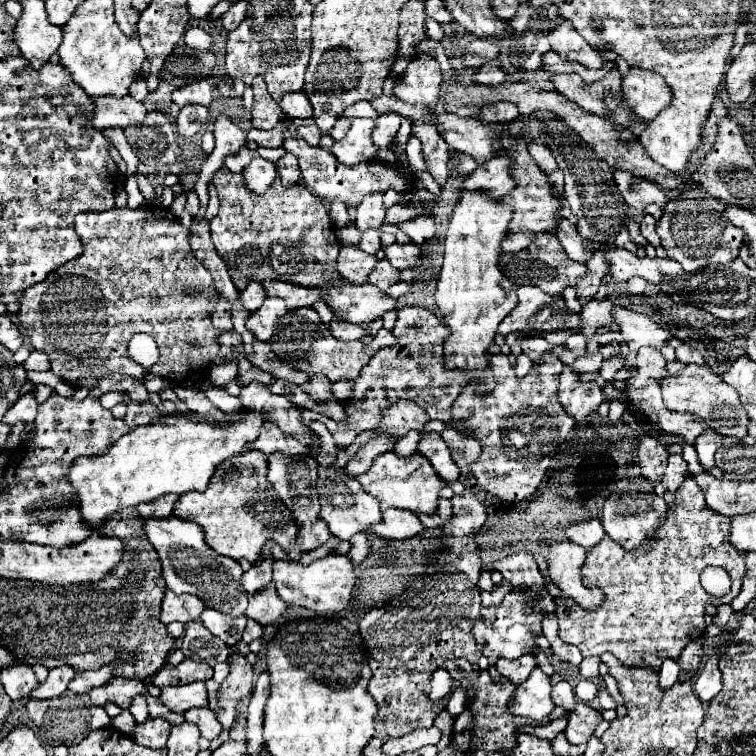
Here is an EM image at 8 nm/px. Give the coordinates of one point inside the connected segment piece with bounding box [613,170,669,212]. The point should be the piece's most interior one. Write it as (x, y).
(638, 193)

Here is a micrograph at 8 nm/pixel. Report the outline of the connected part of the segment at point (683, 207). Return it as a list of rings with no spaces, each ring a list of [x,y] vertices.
[[[703,188],[683,192],[679,198],[671,200],[663,210],[663,218],[657,222],[657,234],[661,236],[661,246],[667,250],[667,256],[677,260],[687,272],[735,260],[745,234],[743,228],[725,221],[724,210],[727,205],[709,196]]]

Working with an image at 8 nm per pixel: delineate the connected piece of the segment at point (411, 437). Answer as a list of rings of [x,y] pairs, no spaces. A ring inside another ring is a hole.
[[[407,432],[403,438],[399,438],[399,440],[397,440],[397,444],[395,444],[393,452],[395,452],[395,454],[399,454],[399,456],[411,456],[411,454],[415,452],[415,448],[417,448],[419,436],[421,436],[419,432]]]

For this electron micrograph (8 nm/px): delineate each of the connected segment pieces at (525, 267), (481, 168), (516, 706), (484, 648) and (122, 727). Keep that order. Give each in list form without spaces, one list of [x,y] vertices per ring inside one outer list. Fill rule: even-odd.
[[[539,234],[527,250],[515,252],[515,254],[501,254],[501,270],[505,272],[505,276],[511,282],[515,282],[515,286],[529,284],[529,286],[541,288],[543,292],[547,292],[551,296],[559,296],[561,290],[565,290],[567,286],[575,286],[575,280],[585,276],[587,266],[573,262],[565,254],[565,250],[559,244],[555,234]]]
[[[495,156],[477,166],[477,170],[463,182],[461,190],[487,190],[493,198],[501,198],[515,190],[515,180],[509,172],[511,158]]]
[[[537,666],[531,672],[531,676],[521,686],[517,686],[511,712],[515,716],[525,716],[541,722],[555,708],[555,702],[551,698],[551,688],[553,688],[551,678]]]
[[[509,592],[501,606],[481,608],[481,616],[477,618],[471,634],[477,640],[477,646],[483,656],[487,656],[489,664],[495,664],[497,658],[519,658],[521,654],[533,652],[535,636],[541,634],[541,612],[531,610],[529,602],[535,596],[523,596]]]
[[[123,710],[119,716],[115,716],[115,718],[111,720],[111,726],[117,728],[119,732],[129,734],[129,732],[137,726],[137,722],[135,722],[135,718],[133,718],[133,714],[131,714],[129,710]]]

